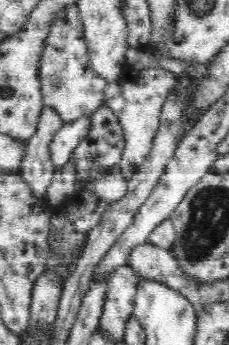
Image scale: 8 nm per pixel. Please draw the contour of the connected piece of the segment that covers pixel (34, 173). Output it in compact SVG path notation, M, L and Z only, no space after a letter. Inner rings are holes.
M42 110L37 132L26 144L19 173L35 198L45 197L51 184L54 164L50 160L50 142L63 126L55 111Z

